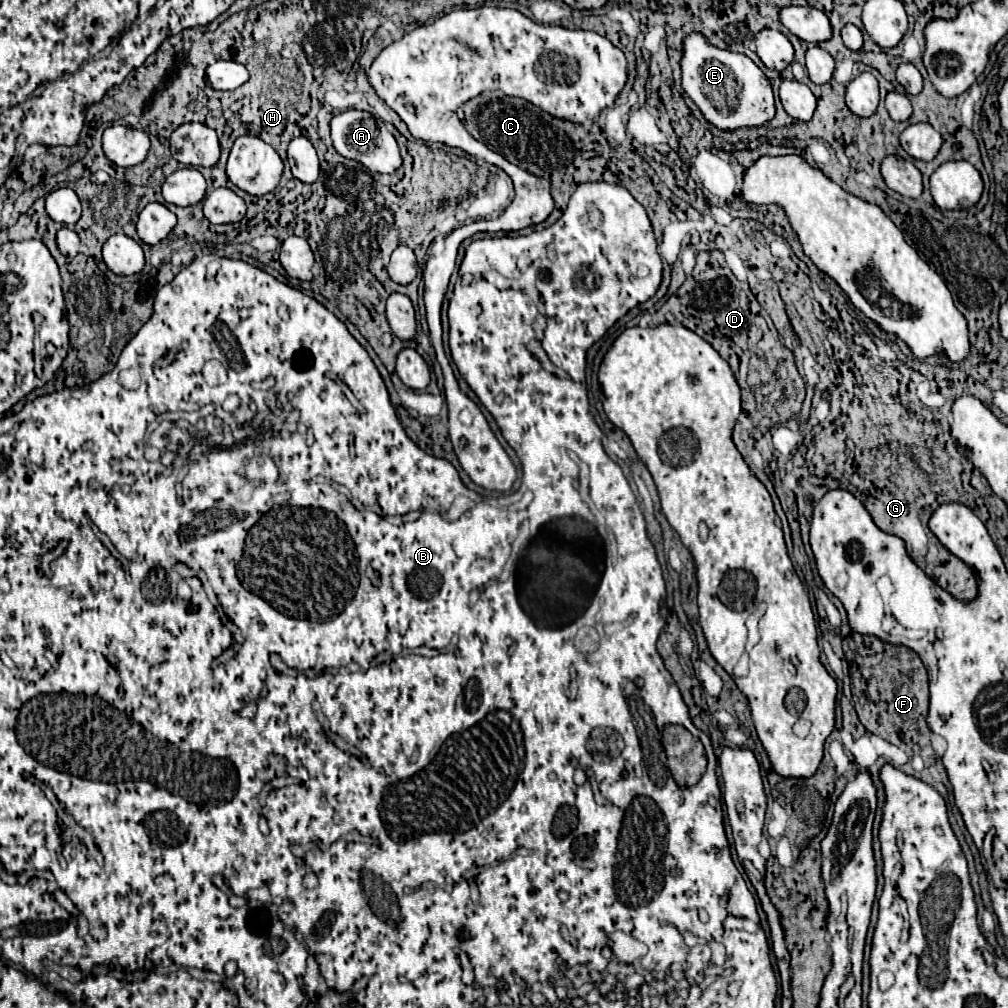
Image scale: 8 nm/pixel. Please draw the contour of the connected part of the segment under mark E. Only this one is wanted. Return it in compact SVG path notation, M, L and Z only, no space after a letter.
M688 34L684 40L682 88L718 130L758 128L776 116L774 92L766 74L748 56L718 50L700 34Z

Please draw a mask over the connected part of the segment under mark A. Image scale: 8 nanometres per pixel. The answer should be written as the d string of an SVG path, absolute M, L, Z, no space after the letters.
M362 110L340 112L332 118L330 130L332 130L332 142L334 142L336 152L344 158L364 164L370 172L392 174L402 166L396 138L386 130L386 124L378 118L374 118L370 112L362 112Z

